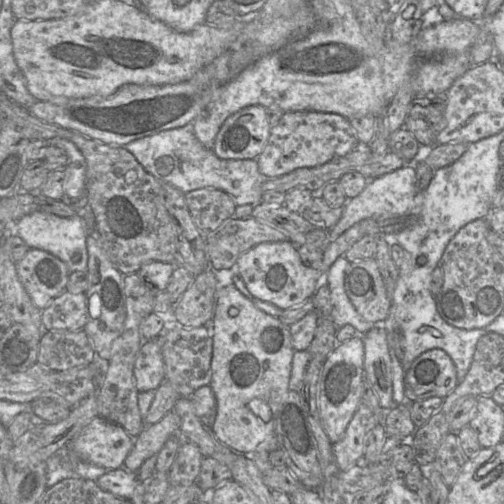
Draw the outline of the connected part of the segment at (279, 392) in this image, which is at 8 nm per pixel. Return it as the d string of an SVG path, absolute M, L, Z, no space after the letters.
M233 282L217 290L214 315L210 323L213 339L211 381L216 398L216 410L211 429L217 440L229 449L242 454L253 454L267 438L274 437L275 416L284 395L290 390L289 380L294 354L290 327L279 318L258 309Z

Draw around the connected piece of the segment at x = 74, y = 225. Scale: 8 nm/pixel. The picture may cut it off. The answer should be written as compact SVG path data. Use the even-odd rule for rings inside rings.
M35 211L27 214L9 228L11 233L20 237L30 249L46 251L62 260L67 265L70 273L87 271L86 237L89 232L87 232L83 213L77 213L72 217L66 218L43 211ZM75 253L81 254L81 259L77 263L72 262L72 257Z

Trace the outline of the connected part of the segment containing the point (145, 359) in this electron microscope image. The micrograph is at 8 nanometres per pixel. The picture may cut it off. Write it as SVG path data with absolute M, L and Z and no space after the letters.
M160 339L142 341L134 364L134 382L138 392L157 390L165 380Z

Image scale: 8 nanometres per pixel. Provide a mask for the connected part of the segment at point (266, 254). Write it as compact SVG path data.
M360 221L331 242L323 251L319 269L305 266L297 252L297 246L290 240L263 242L243 253L236 262L236 273L242 278L249 292L256 298L272 303L282 310L297 307L311 299L317 287L323 282L330 266L343 256L357 241L366 235L364 221Z

